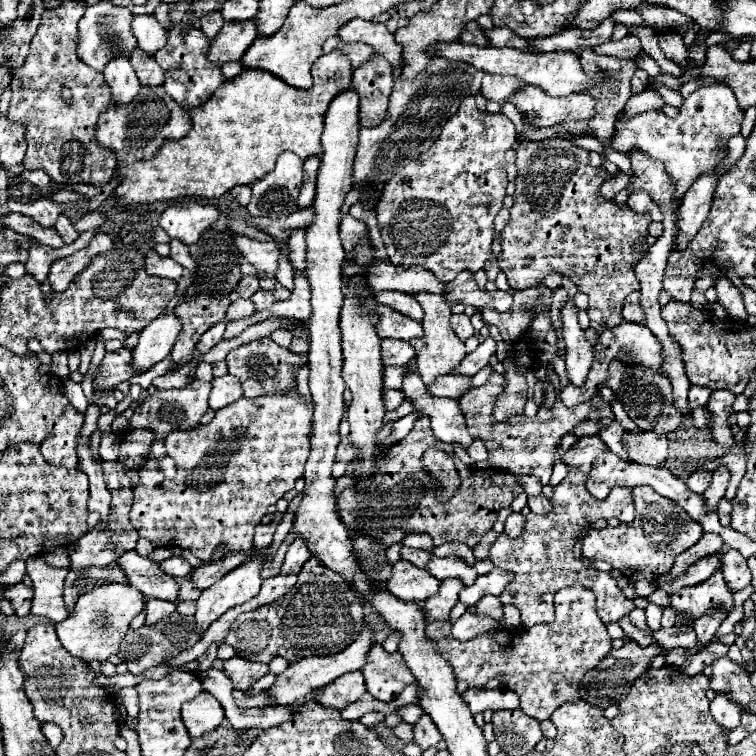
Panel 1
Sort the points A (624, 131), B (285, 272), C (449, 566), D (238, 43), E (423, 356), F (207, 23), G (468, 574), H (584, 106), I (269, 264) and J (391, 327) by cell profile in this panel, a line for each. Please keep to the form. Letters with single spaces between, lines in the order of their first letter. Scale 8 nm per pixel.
A
B
C G
D
E
F
H
I
J

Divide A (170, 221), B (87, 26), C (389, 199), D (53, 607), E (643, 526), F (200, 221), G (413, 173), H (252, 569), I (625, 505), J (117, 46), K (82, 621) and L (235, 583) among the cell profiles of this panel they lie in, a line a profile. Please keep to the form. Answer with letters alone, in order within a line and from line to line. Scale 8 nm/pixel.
A F
B J
C G
D
E
H L
I
K

